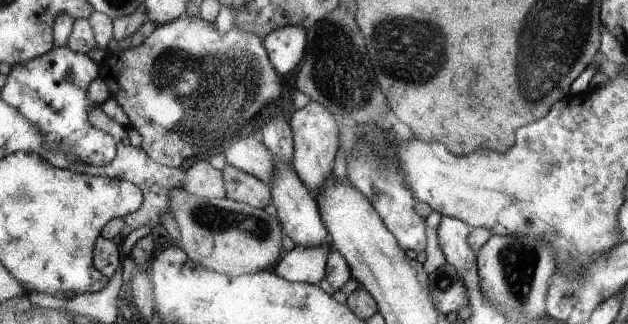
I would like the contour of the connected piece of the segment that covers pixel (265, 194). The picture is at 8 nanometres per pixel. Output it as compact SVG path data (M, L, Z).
M231 165L221 171L225 185L225 196L232 201L265 209L271 202L271 191L261 179L244 173Z

